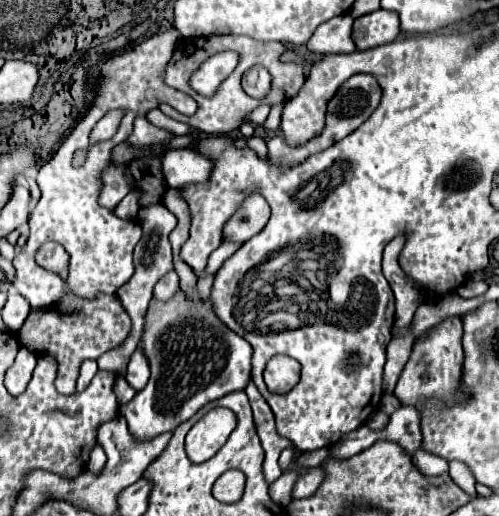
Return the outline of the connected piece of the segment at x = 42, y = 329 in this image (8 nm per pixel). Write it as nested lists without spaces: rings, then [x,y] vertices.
[[[65,296],[61,302],[53,304],[49,312],[41,314],[29,314],[21,330],[17,332],[17,338],[23,346],[37,354],[51,354],[59,362],[59,372],[55,386],[61,394],[73,394],[75,392],[75,380],[77,380],[77,368],[87,358],[99,358],[107,350],[119,346],[131,330],[131,320],[117,300],[117,296],[97,296],[95,300],[83,300],[75,296]]]

